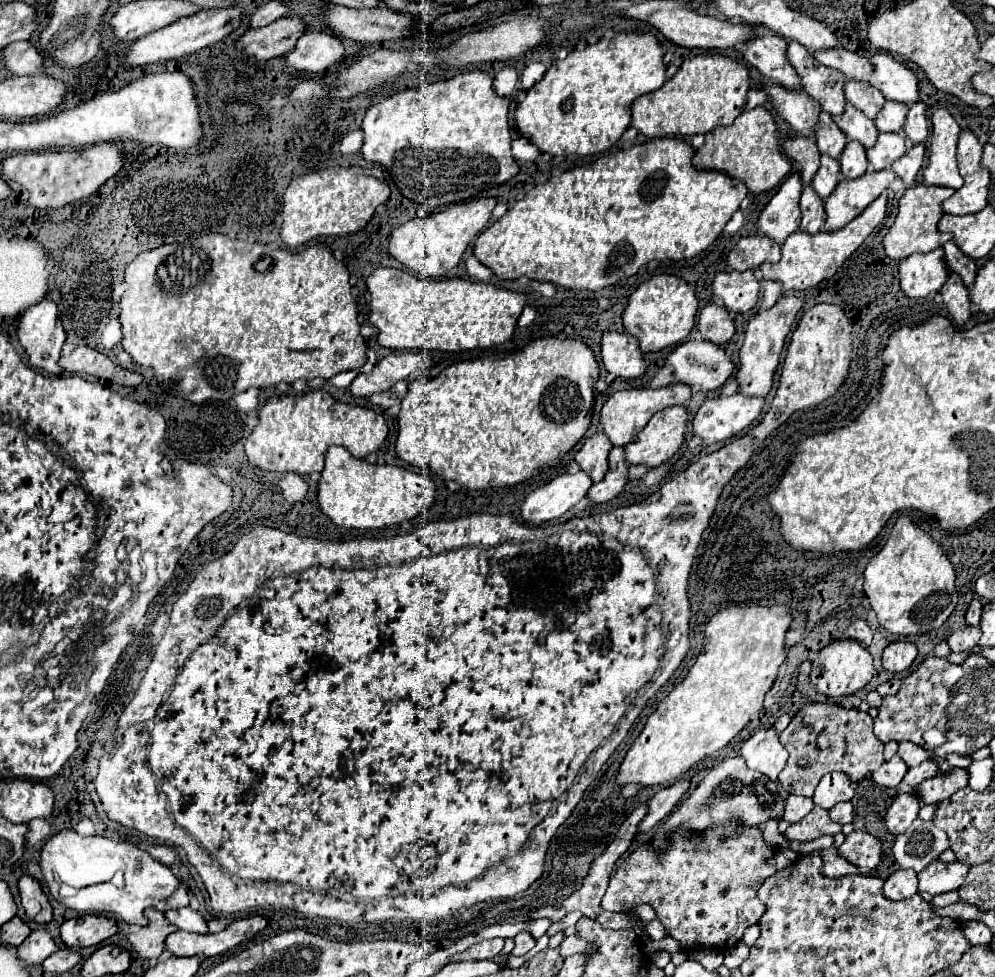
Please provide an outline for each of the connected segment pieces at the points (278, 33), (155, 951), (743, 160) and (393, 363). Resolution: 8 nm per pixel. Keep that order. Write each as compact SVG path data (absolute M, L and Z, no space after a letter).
M298 16L280 18L264 28L248 30L240 40L238 48L258 60L270 60L276 56L286 56L294 50L298 38L306 34L306 22Z
M146 910L146 918L150 920L148 926L140 928L136 934L130 934L128 940L132 942L136 954L144 960L152 960L158 958L164 950L166 950L166 938L168 934L176 932L178 928L174 928L170 922L166 922L166 916L158 910Z
M764 106L744 110L732 126L718 126L706 134L706 142L696 150L692 164L696 170L718 170L746 184L752 194L776 188L792 170L790 160L782 152L780 132L776 130L770 110Z
M400 352L384 356L370 374L358 374L350 384L350 392L354 396L370 396L376 392L384 392L394 386L398 380L410 378L412 372L428 368L430 362L420 352Z

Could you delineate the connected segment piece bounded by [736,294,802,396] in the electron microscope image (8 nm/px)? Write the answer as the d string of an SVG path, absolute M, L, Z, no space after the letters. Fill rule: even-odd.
M788 294L782 296L772 308L768 310L760 310L748 324L746 328L746 338L744 344L738 352L740 358L740 366L738 366L738 384L740 384L740 392L748 394L748 396L768 396L768 392L772 390L772 382L774 382L774 374L780 362L780 352L784 348L784 338L790 332L796 314L802 308L802 300Z

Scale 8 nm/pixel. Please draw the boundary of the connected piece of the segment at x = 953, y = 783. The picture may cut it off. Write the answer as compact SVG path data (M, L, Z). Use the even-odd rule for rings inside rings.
M952 768L946 774L938 774L934 778L928 778L926 782L916 786L916 796L922 804L936 804L944 798L950 798L956 790L964 788L968 784L968 774L962 768Z

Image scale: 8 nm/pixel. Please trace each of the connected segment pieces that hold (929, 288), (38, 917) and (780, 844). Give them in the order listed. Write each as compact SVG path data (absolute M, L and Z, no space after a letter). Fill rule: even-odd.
M936 248L926 254L912 254L906 260L900 262L898 266L898 278L900 278L900 288L908 298L926 298L932 292L940 292L948 278L948 268L944 262L944 250Z
M22 876L18 882L18 890L22 896L22 906L26 908L26 914L30 920L34 920L38 924L46 924L52 920L50 900L44 894L44 890L36 878Z
M778 822L764 824L762 836L764 836L764 842L766 842L768 846L772 846L774 850L784 850L784 848L788 848L788 842L784 840L784 836L782 836L780 830L778 830Z

